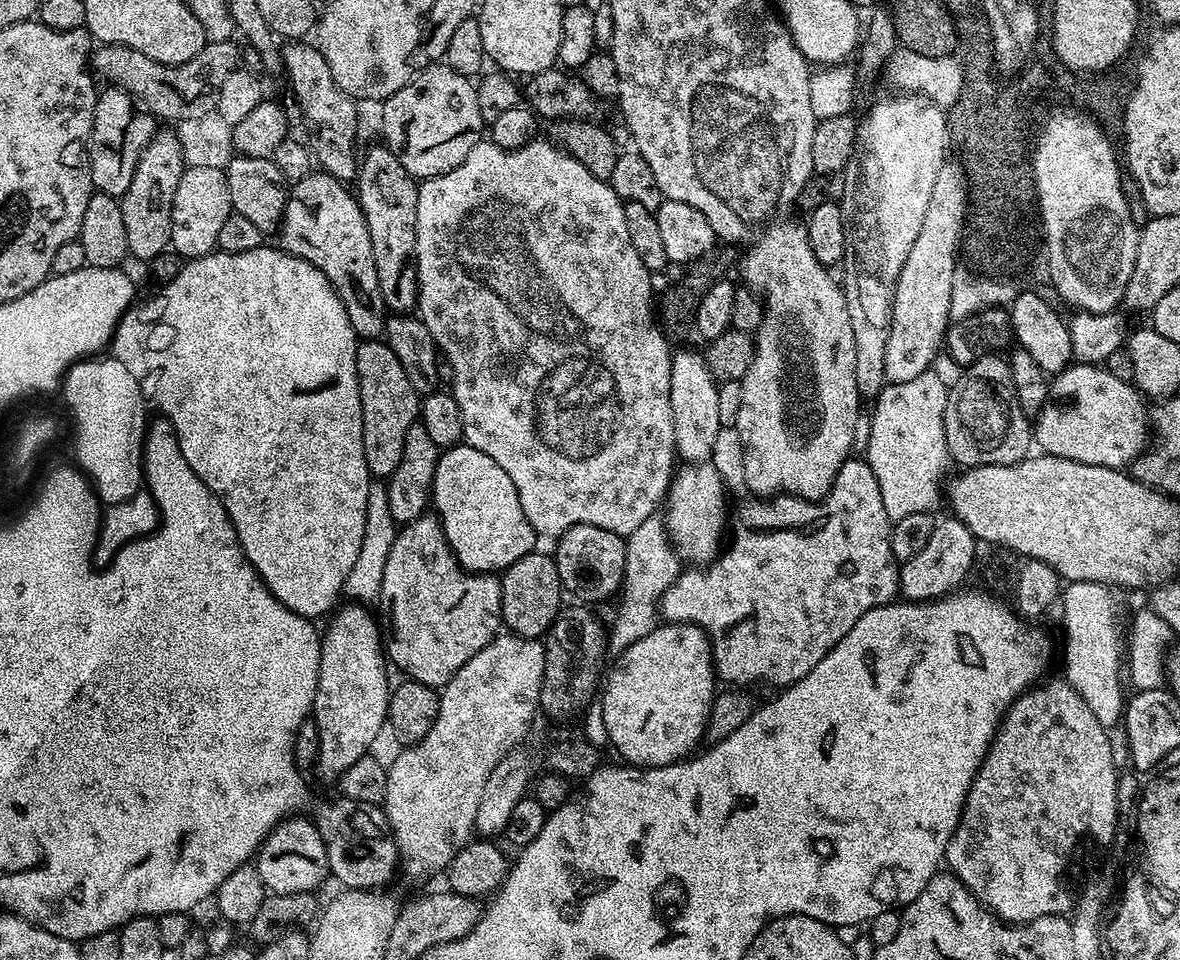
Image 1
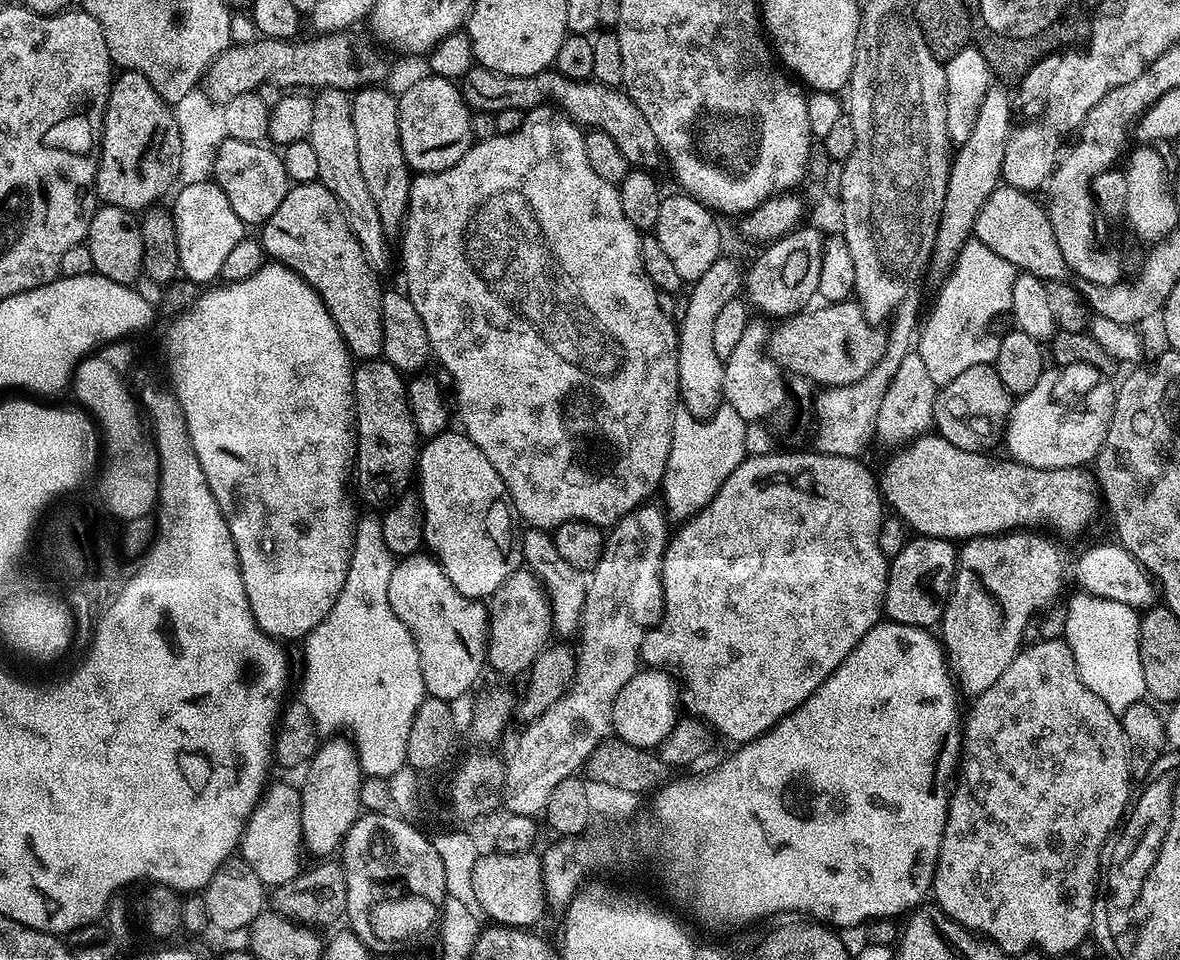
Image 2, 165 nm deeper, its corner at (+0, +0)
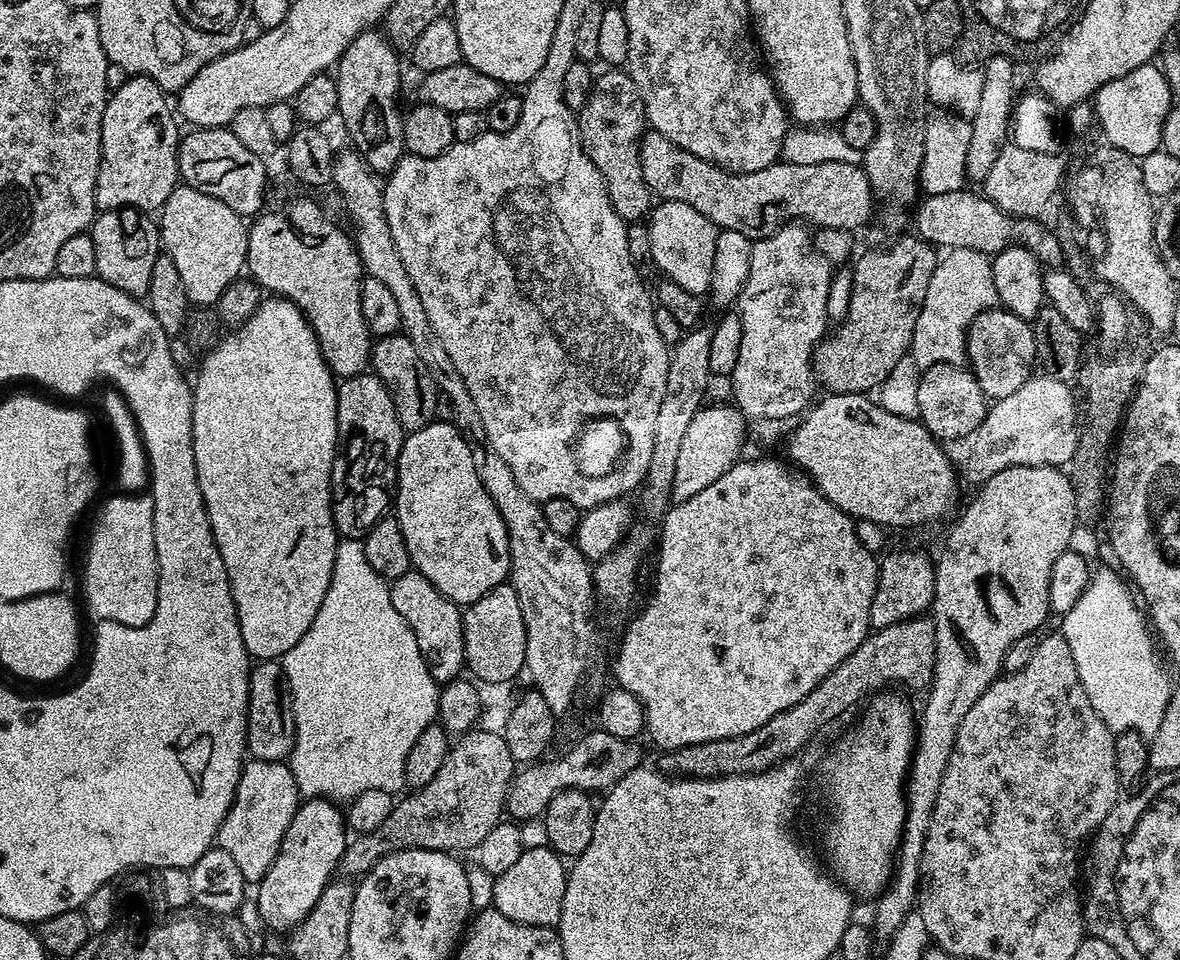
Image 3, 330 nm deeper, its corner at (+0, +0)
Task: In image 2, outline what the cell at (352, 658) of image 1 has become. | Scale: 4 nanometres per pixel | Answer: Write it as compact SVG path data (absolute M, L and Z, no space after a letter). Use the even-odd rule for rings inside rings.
M328 738L321 743L308 761L304 772L304 784L299 785L302 798L302 826L305 847L316 858L328 858L341 847L344 835L361 816L359 790L362 773L356 745L351 739Z

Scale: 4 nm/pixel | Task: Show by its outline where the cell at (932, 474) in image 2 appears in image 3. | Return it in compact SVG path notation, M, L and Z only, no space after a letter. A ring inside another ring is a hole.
M855 392L854 394L828 394L825 400L817 399L815 403L807 409L803 418L799 421L800 425L792 432L792 437L788 440L788 456L787 459L803 475L807 476L811 483L816 485L816 489L830 502L834 502L834 506L838 506L838 510L842 510L850 517L869 520L870 522L878 522L884 525L885 529L892 528L916 528L919 524L932 524L935 520L940 520L952 507L956 504L956 480L958 484L958 472L952 469L952 464L948 461L948 456L943 452L941 441L932 436L920 423L919 419L899 416L898 414L890 414L890 410L886 410L871 395Z

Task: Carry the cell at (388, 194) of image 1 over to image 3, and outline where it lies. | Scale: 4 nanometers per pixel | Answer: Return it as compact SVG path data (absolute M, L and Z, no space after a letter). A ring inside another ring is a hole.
M380 30L360 32L354 42L345 50L334 68L334 79L338 90L338 120L344 123L348 136L352 139L351 147L360 153L360 157L368 163L368 167L376 174L387 174L405 155L404 146L404 116L396 105L396 95L400 92L400 60L397 49L393 48Z

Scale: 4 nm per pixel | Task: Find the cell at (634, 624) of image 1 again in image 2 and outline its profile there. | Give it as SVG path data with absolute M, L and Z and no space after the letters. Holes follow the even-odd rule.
M722 404L707 419L696 417L683 406L677 407L672 423L670 455L660 482L660 498L669 521L680 524L696 515L713 500L722 483L747 456L748 422L733 407Z

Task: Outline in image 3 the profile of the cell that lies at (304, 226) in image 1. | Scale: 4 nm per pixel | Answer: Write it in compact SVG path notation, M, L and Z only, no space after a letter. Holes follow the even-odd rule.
M292 200L277 212L265 211L251 221L248 230L246 272L265 293L294 302L318 338L322 358L333 376L357 376L369 367L374 337L362 318L362 282L366 275L353 237L324 213L316 200Z

